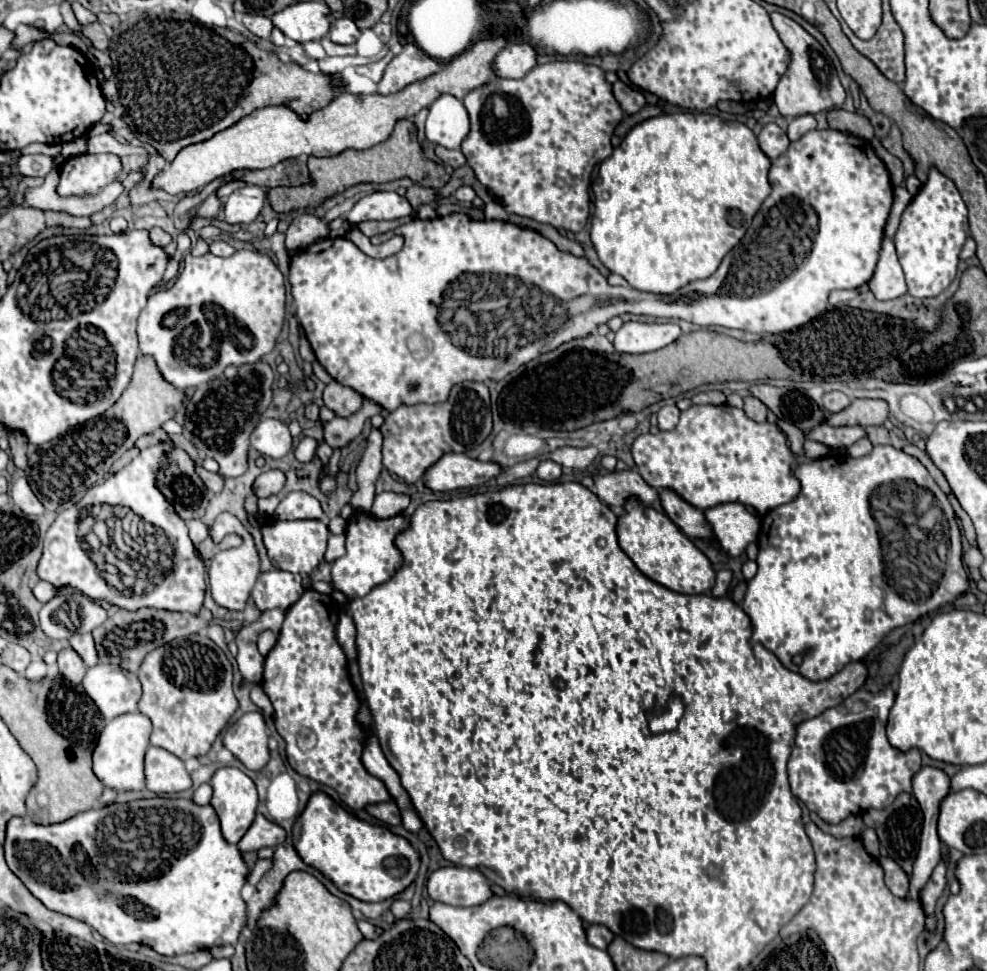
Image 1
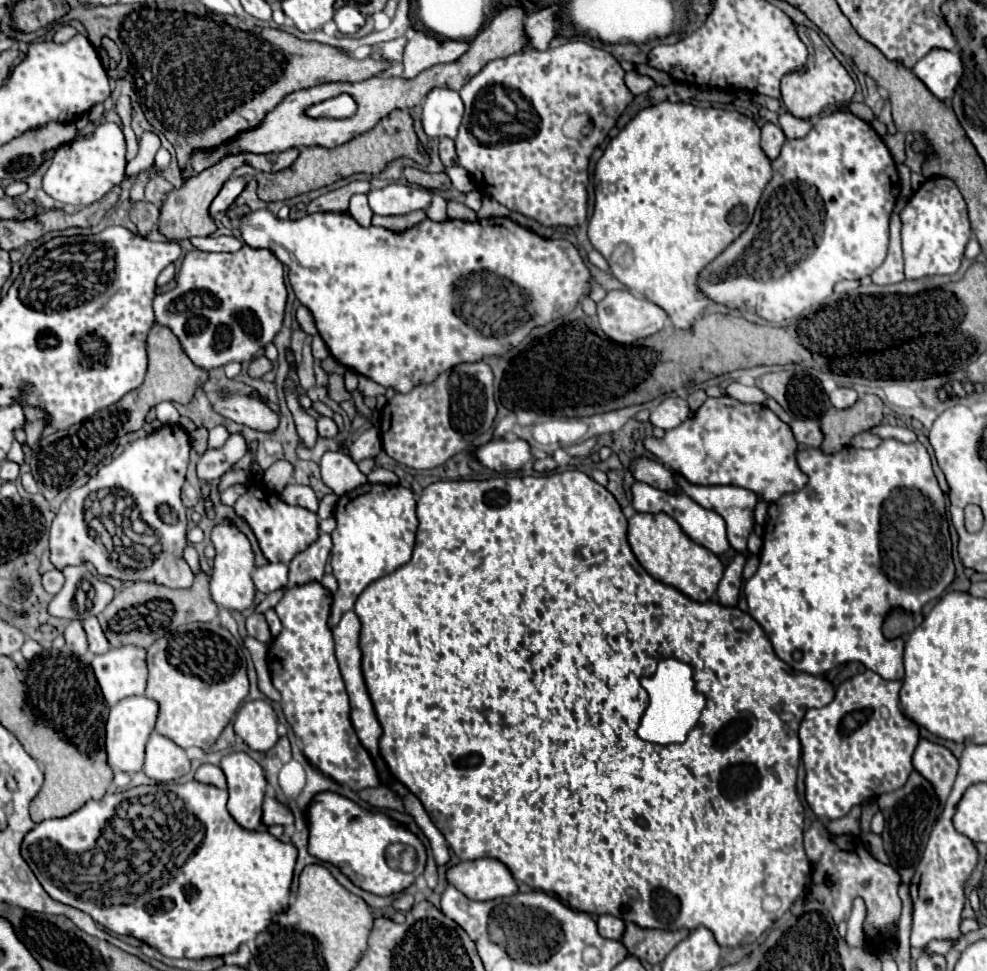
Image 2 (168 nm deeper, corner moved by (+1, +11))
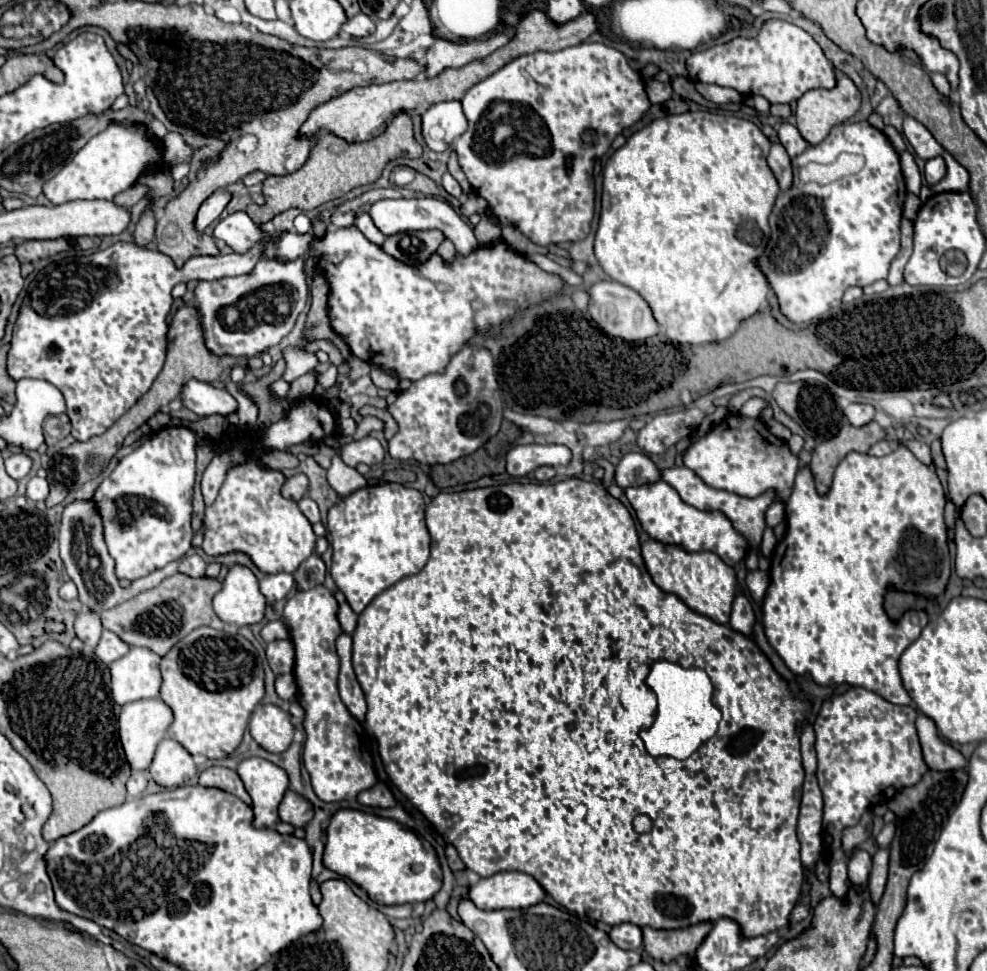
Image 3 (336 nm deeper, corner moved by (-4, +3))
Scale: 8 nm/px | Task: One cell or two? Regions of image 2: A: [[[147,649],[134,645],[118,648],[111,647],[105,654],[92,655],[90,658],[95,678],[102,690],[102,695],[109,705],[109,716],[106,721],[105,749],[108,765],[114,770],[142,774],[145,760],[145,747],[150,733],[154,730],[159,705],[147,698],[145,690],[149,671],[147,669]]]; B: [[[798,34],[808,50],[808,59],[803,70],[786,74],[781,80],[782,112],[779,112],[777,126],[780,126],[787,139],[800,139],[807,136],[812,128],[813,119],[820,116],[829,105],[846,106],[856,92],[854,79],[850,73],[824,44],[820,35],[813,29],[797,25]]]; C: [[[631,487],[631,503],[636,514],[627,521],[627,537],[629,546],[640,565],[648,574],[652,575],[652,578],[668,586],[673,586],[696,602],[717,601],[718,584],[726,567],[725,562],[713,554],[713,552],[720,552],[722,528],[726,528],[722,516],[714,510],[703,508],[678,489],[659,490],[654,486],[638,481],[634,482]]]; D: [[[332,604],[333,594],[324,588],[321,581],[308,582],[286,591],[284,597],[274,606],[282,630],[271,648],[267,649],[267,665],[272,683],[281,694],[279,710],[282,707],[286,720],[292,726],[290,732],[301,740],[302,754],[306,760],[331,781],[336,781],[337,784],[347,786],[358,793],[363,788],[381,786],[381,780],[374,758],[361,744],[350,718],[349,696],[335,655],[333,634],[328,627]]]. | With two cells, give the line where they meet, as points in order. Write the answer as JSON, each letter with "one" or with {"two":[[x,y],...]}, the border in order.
{"A":{"two":[[144,695],[136,694],[123,697],[109,707]]},"B":{"two":[[784,110],[802,119],[812,121]]},"C":{"two":[[636,513],[667,513],[693,541],[704,545],[712,552]]},"D":"one"}

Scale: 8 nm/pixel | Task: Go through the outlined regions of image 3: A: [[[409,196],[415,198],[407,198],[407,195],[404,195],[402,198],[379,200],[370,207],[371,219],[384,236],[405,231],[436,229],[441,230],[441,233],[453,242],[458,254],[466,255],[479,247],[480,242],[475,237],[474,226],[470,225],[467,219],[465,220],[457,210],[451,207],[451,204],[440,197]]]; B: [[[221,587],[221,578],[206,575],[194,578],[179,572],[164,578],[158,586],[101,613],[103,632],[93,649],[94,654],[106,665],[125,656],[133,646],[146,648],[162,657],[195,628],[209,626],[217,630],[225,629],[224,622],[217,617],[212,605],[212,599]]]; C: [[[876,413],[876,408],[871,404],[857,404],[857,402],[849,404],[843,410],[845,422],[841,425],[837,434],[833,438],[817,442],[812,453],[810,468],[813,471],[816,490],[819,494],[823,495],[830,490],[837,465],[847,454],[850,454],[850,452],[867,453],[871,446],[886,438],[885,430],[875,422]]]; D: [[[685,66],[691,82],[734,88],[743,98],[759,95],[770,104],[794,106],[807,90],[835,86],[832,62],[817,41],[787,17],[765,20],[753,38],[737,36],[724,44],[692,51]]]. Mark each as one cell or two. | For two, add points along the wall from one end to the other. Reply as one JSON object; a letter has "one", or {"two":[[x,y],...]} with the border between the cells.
{"A":"one","B":{"two":[[103,629],[106,628],[113,631],[130,646]]},"C":{"two":[[873,419],[857,426],[850,422],[845,422]]},"D":"one"}

